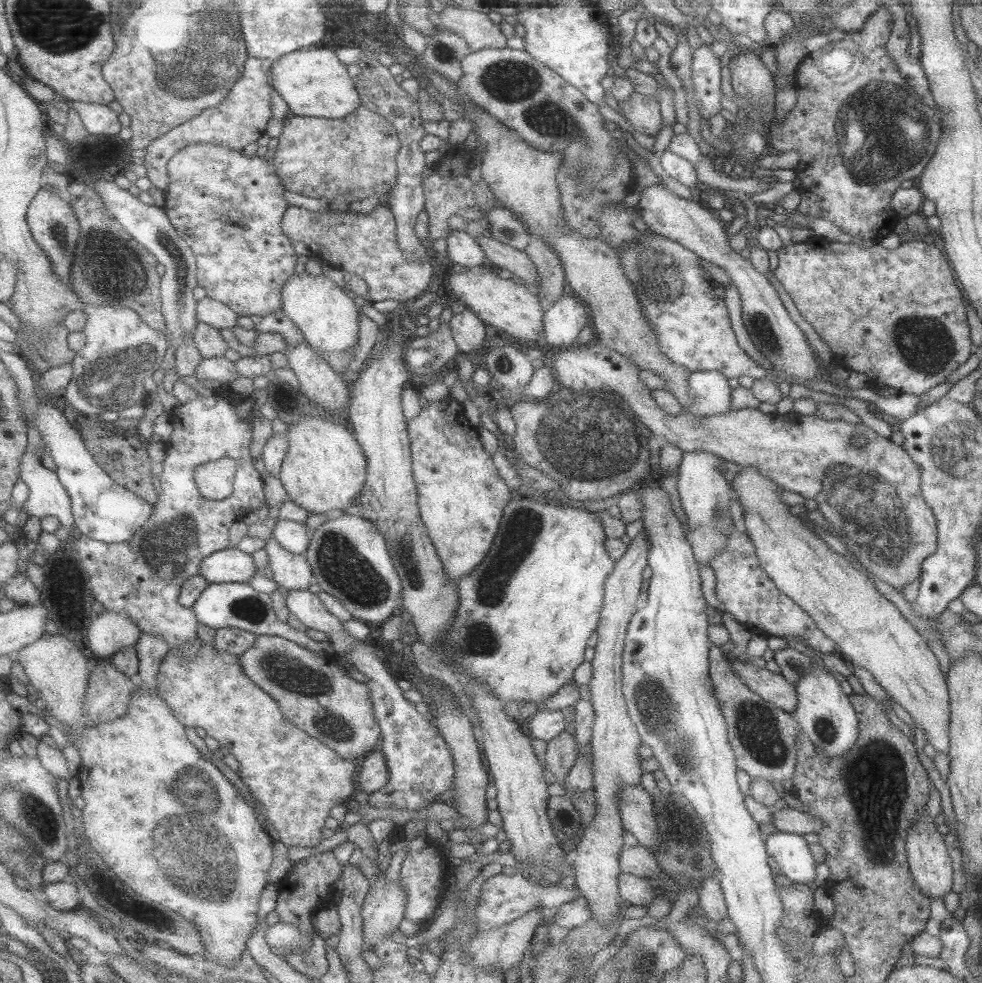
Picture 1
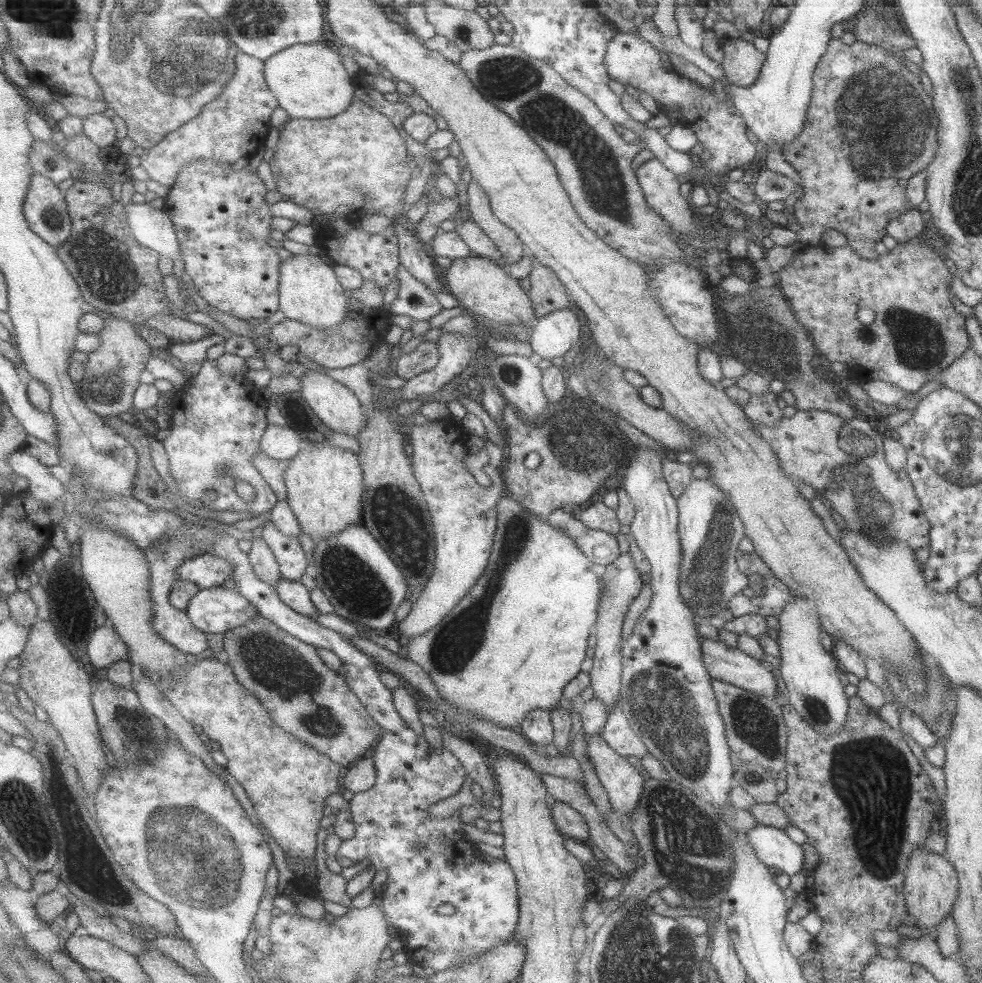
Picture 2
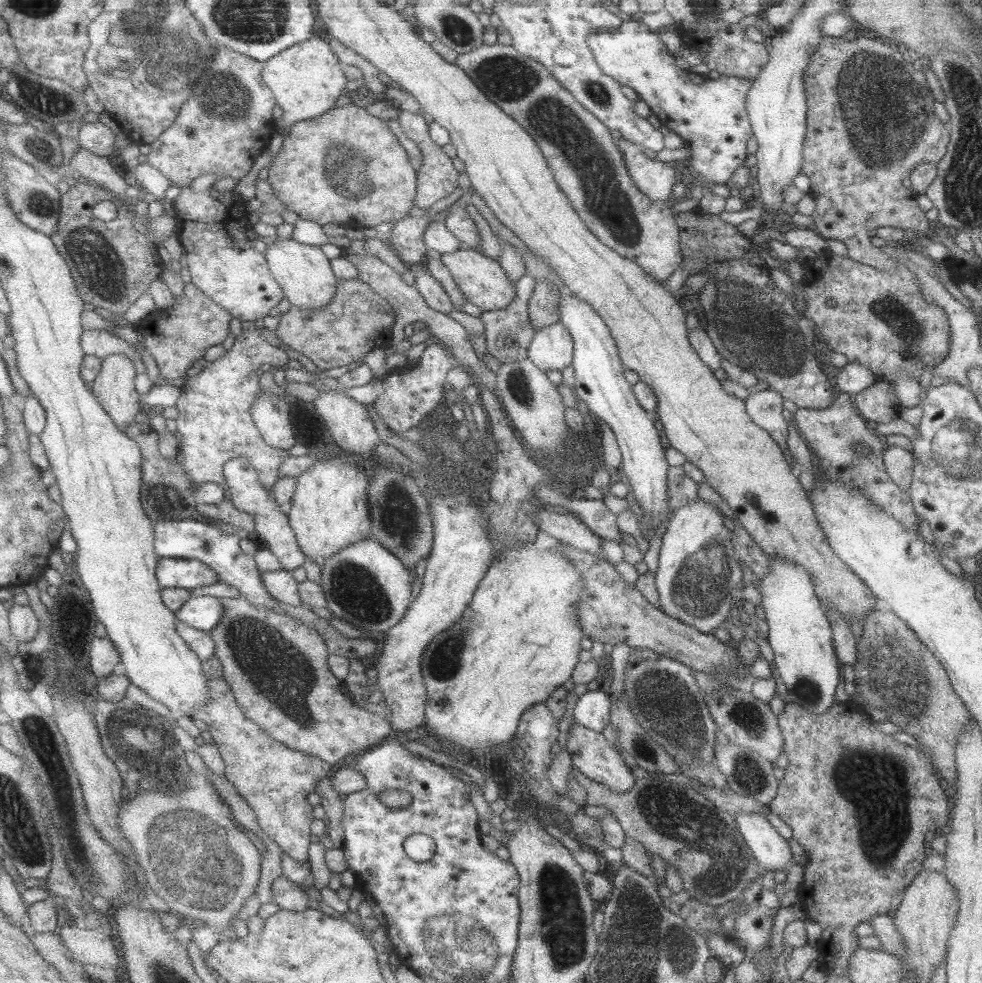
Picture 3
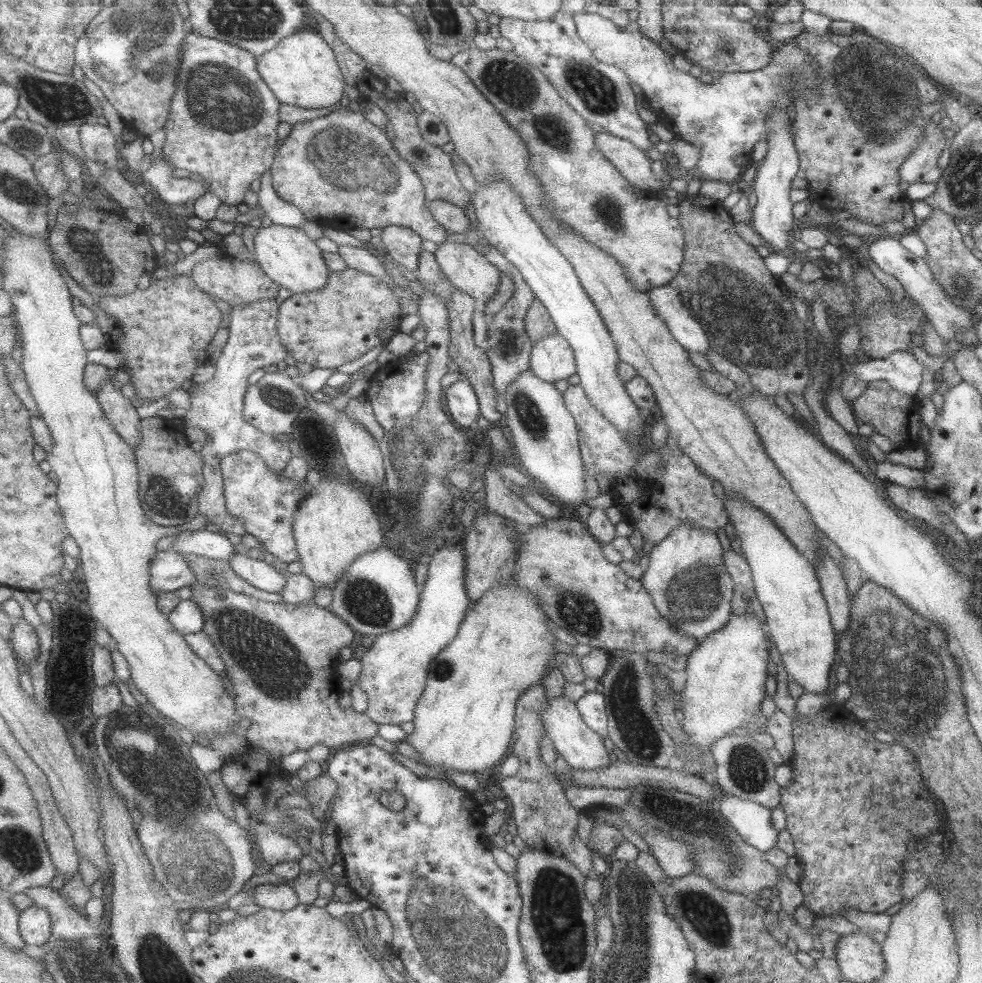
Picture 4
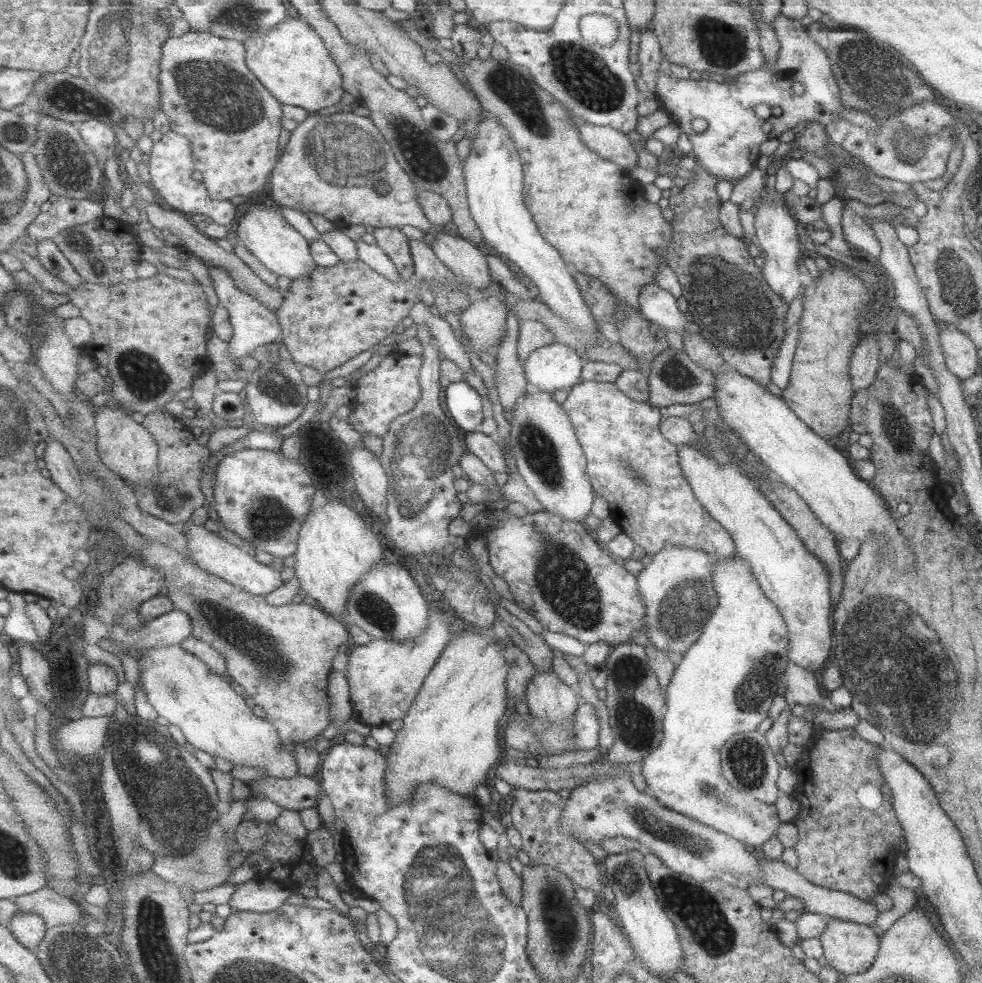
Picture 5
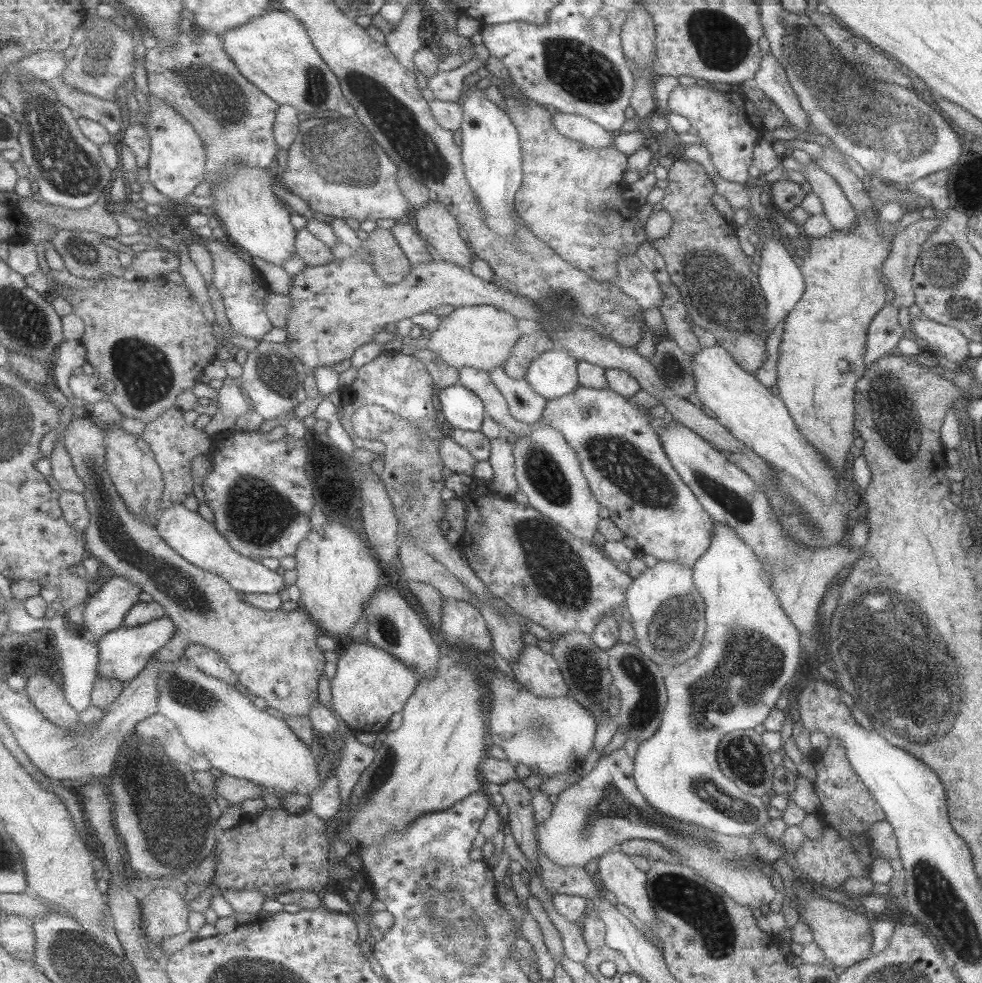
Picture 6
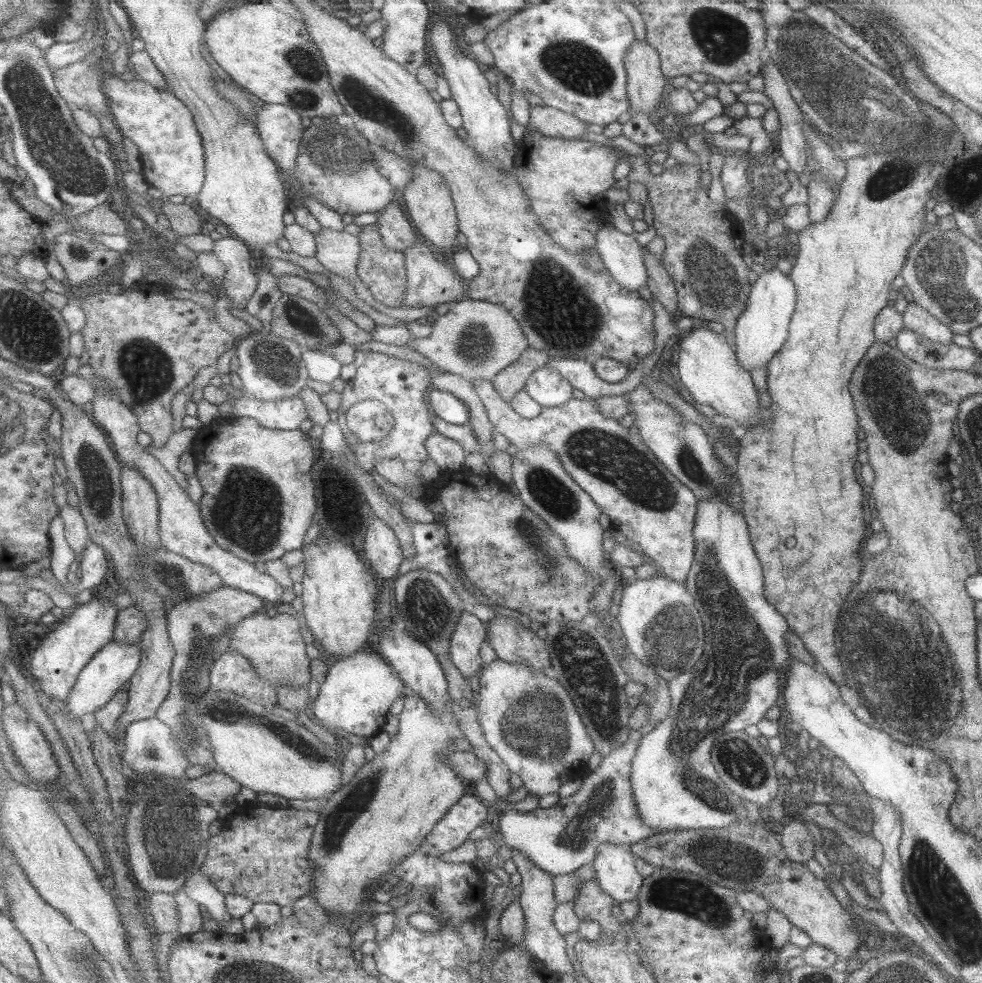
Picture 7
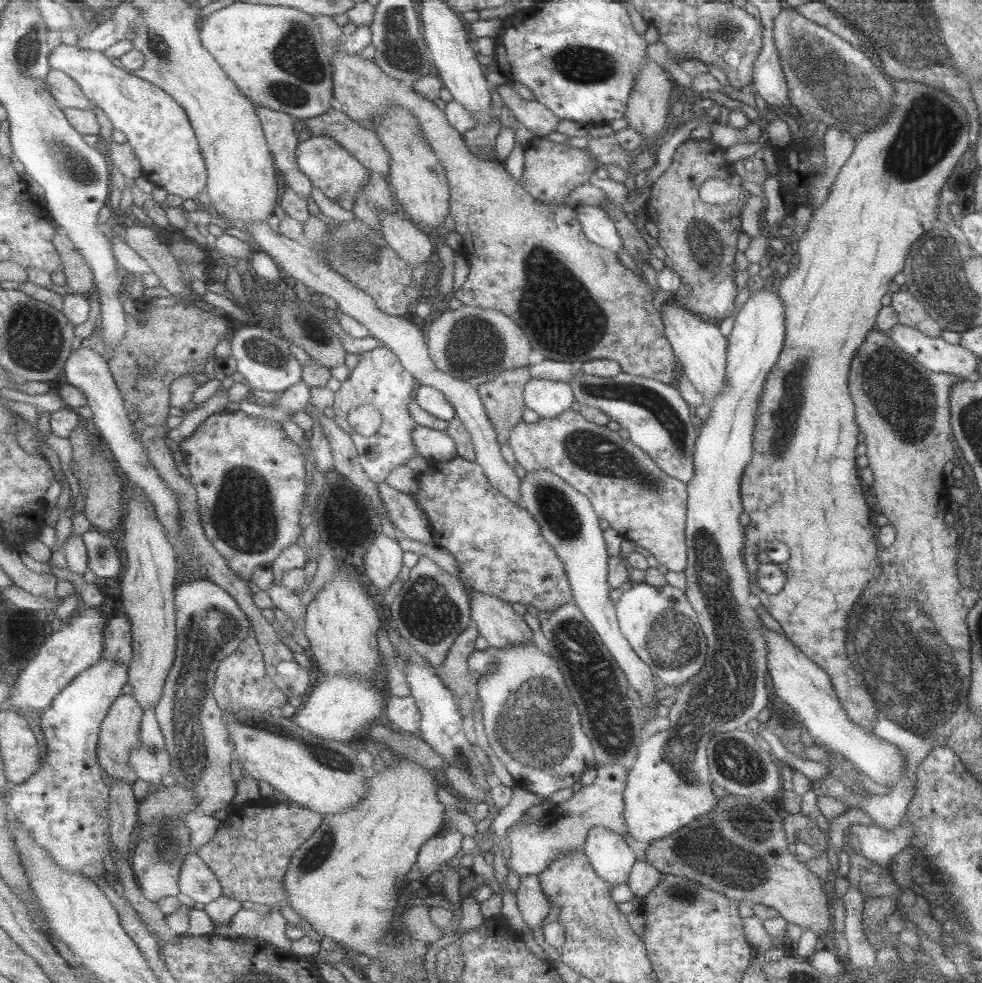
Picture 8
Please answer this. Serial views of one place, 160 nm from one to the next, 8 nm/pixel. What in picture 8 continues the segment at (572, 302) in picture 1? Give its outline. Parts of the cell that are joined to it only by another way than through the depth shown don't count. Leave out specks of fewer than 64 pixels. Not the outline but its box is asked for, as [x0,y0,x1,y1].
[525,378,575,418]

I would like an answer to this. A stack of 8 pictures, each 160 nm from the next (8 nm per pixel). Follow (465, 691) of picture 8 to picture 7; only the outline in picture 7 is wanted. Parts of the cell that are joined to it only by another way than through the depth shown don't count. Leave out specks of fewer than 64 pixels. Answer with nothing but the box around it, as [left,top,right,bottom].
[450,612,488,681]

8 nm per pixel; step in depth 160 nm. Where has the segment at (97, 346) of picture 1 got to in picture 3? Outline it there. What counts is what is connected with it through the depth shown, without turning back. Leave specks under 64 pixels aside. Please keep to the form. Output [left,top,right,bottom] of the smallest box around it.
[91,354,142,431]

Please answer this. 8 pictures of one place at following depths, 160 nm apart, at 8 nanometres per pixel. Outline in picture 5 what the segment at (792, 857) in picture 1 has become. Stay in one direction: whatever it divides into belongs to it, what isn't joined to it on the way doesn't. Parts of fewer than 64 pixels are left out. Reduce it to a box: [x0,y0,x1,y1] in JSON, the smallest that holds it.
[641,553,790,849]

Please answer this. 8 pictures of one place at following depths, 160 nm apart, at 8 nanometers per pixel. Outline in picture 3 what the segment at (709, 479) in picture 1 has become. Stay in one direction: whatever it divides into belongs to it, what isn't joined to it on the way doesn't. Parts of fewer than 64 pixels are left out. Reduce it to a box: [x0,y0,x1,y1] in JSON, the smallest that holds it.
[654,498,742,635]

